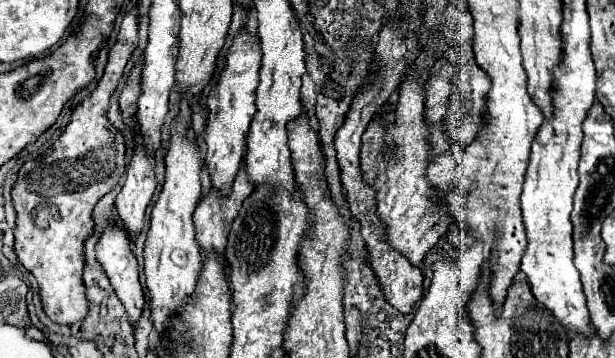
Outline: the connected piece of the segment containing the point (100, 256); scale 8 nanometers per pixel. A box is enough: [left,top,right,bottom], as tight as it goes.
[97,222,145,332]

